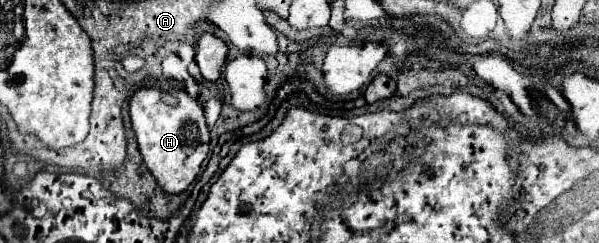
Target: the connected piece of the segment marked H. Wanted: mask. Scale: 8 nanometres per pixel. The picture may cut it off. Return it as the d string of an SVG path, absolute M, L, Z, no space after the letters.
M143 87L133 93L129 101L129 115L143 161L155 175L157 183L167 193L185 191L201 173L201 163L209 151L209 131L199 101L195 101L187 91Z

